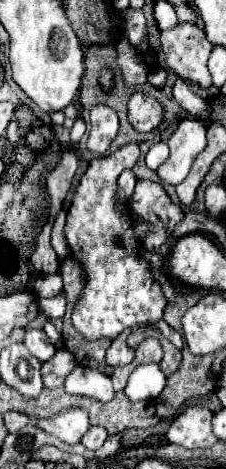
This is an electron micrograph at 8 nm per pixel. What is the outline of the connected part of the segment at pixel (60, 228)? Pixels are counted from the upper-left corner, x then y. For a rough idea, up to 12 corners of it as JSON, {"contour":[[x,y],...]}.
{"contour":[[62,210],[54,222],[52,246],[60,258],[66,258],[66,212]]}

